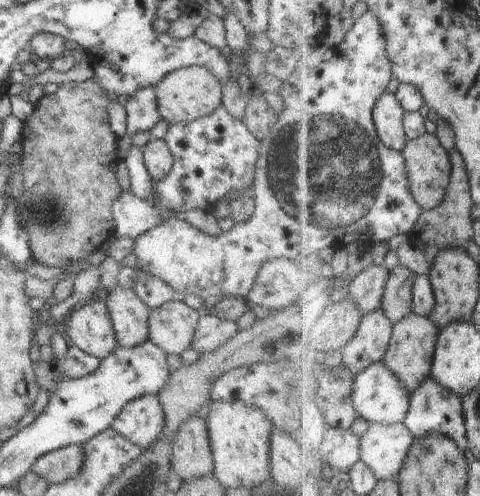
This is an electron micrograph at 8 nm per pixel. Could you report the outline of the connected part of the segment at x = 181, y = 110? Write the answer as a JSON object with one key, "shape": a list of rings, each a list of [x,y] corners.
{"shape":[[[188,66],[165,75],[155,86],[156,103],[161,119],[169,124],[188,123],[210,115],[222,104],[222,83],[207,67]]]}

